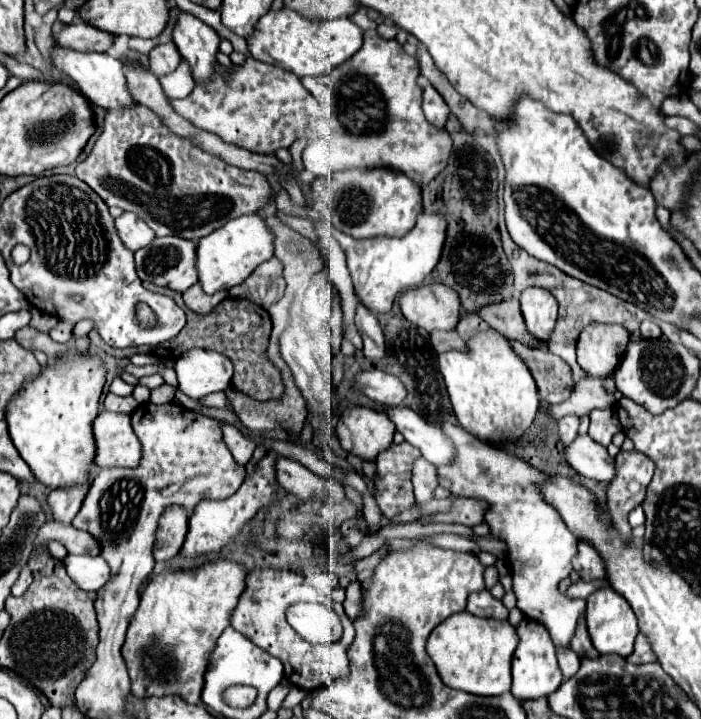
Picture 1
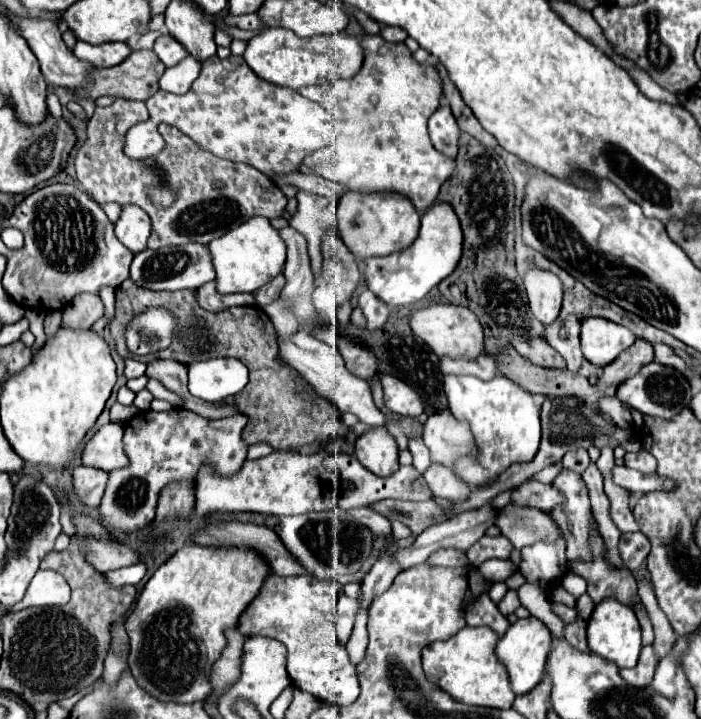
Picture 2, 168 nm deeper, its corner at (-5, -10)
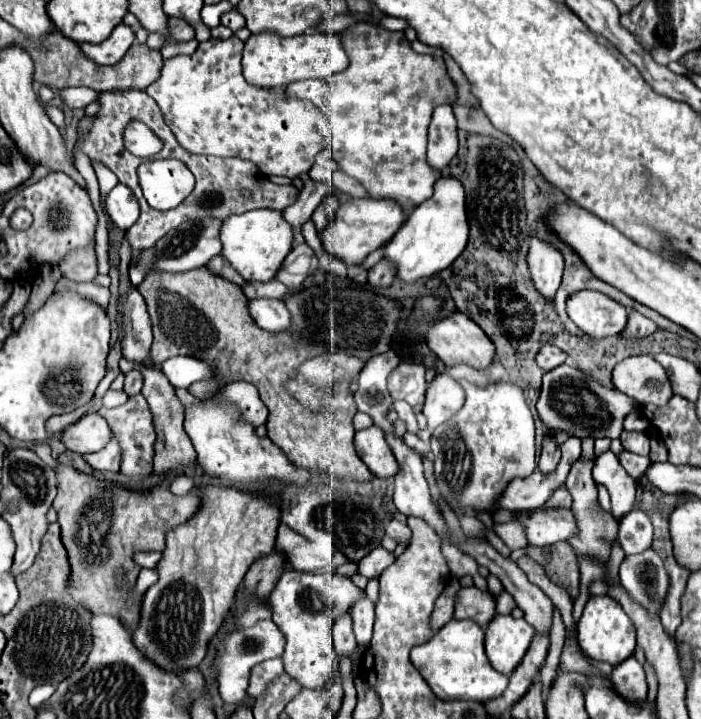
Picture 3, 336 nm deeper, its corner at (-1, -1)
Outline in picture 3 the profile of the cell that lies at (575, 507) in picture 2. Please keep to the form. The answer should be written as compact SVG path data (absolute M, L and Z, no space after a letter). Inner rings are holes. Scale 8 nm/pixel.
M546 439L544 443L544 449L542 449L542 455L540 455L540 461L538 461L538 469L548 475L548 473L554 473L556 465L560 463L560 449L558 445L554 443L554 439Z

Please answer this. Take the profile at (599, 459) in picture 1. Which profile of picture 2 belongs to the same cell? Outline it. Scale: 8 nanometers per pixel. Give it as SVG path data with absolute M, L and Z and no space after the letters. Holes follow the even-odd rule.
M616 466L612 474L614 474L614 482L618 486L628 488L630 492L640 492L640 494L660 492L660 490L670 492L670 488L674 486L674 480L662 480L662 476L658 476L658 474L646 476L638 470L632 470L632 468L626 468L626 466Z

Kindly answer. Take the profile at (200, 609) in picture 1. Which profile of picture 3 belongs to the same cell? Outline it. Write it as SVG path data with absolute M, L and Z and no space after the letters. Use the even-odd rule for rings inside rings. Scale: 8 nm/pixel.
M224 487L202 489L200 515L194 515L194 519L178 525L166 535L166 549L160 563L154 567L154 571L158 573L158 583L148 587L142 597L140 619L136 629L132 631L132 639L144 659L152 661L162 671L176 675L182 675L188 669L196 669L202 663L208 651L208 643L228 615L230 605L234 603L234 593L242 583L246 571L256 559L272 555L278 523L278 507L268 497L248 495Z

